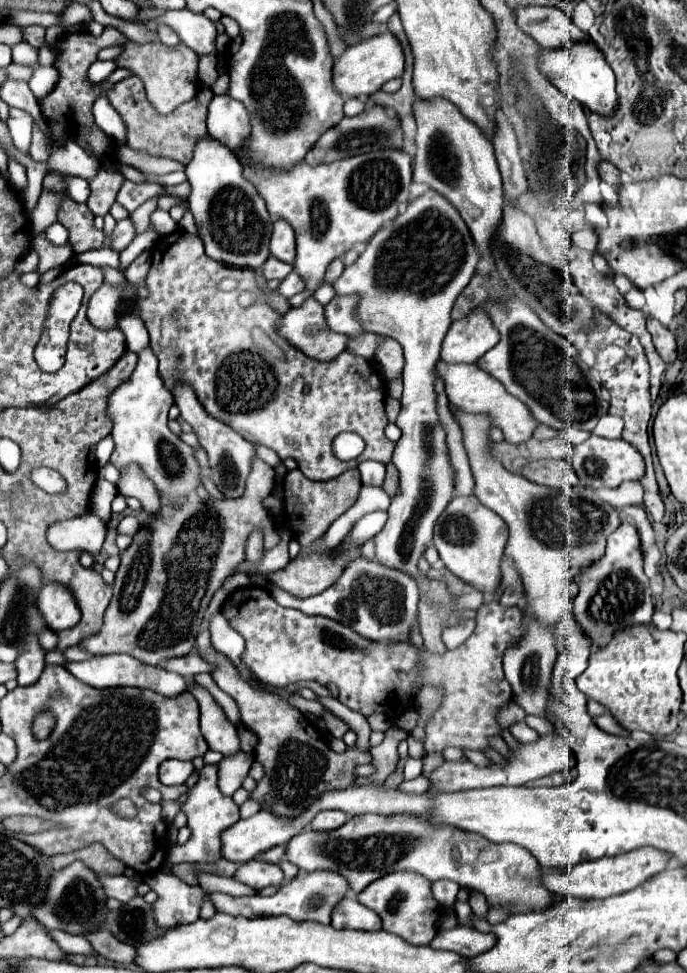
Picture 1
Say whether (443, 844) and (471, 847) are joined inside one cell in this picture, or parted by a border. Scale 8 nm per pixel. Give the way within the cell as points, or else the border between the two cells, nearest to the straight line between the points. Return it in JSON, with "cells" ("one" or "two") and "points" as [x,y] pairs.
{"cells":"one","points":[[466,840]]}

